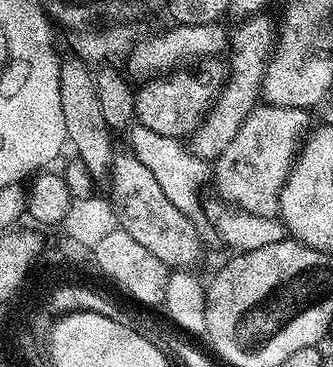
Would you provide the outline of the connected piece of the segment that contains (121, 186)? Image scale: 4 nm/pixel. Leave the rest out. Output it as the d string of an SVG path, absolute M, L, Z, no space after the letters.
M118 150L114 154L111 168L111 202L117 213L120 228L135 237L136 241L168 269L192 268L192 263L201 259L202 232L167 199L155 181L154 174L133 155L132 150L124 150Z

